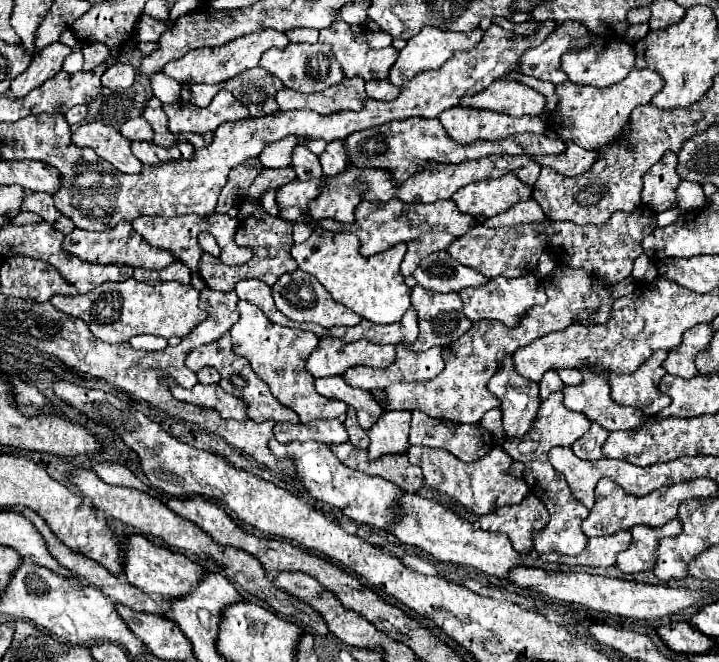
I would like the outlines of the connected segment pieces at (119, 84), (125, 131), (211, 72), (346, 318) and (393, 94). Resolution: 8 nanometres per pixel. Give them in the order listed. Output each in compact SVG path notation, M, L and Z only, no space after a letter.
M114 62L114 64L108 66L106 72L102 74L102 84L108 86L108 88L112 88L112 90L130 88L132 82L134 82L134 76L136 76L136 70L134 70L130 64Z
M142 116L124 122L124 126L120 128L120 132L122 132L122 136L128 138L128 140L152 140L152 138L154 138L152 126L150 126L148 120L142 118Z
M260 30L260 32L252 32L246 34L234 42L228 42L226 46L218 46L218 48L202 48L202 50L190 50L190 54L182 56L180 60L168 62L164 66L164 74L178 80L180 84L218 84L224 80L234 78L236 74L258 66L260 56L268 50L268 48L286 48L288 46L288 38L284 32L280 30Z
M302 270L284 274L272 286L272 294L274 294L274 300L276 300L276 308L282 314L286 314L290 320L296 320L296 322L316 322L324 328L334 328L334 326L356 326L362 320L358 314L354 314L346 306L338 304L330 296L330 292L312 274L306 274Z
M368 80L366 94L374 100L394 100L394 98L398 98L400 88L396 88L388 80Z

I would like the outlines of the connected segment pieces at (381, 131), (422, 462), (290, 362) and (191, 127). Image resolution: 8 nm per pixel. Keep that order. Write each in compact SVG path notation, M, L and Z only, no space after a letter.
M408 118L402 122L390 122L390 124L354 132L346 138L346 148L348 148L350 164L386 168L394 174L396 184L402 184L404 172L412 174L430 160L464 162L464 160L482 158L482 156L490 156L490 154L514 154L514 156L518 156L518 154L562 154L566 146L562 140L552 140L544 134L518 134L518 138L504 138L502 142L472 142L470 146L458 146L458 142L454 142L446 134L444 126L440 126L440 120Z
M410 446L406 456L412 464L422 468L424 480L430 488L448 494L452 500L460 502L462 506L466 506L470 512L474 512L478 516L490 514L502 506L520 504L528 494L528 484L524 480L506 476L506 470L510 468L512 458L500 446L494 446L486 456L482 456L476 462L470 462L470 464L460 462L456 456L452 456L446 450L426 448L426 446Z
M246 300L238 302L238 310L240 310L240 320L230 330L232 352L248 358L252 370L258 374L260 380L264 380L270 386L274 398L280 404L292 408L300 416L300 422L330 420L330 418L344 422L348 406L340 400L320 396L314 388L314 376L304 368L306 358L318 344L318 336L306 330L284 328L280 324L274 324L266 318L262 310L258 310L258 306Z
M220 90L206 108L198 108L182 100L174 104L164 104L162 108L168 116L168 130L172 134L206 134L214 132L224 122L248 118L246 106L242 106L228 90Z

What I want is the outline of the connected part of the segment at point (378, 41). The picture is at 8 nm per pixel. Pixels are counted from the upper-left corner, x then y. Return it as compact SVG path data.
M368 29L366 31L366 37L369 46L376 49L386 48L392 42L390 34L386 34L386 32L372 32L372 30Z

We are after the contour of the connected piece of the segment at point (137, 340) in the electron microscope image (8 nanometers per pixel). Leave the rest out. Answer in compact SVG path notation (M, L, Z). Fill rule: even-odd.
M134 336L134 338L130 338L130 346L134 346L136 350L158 352L168 346L168 340L160 338L160 336Z

